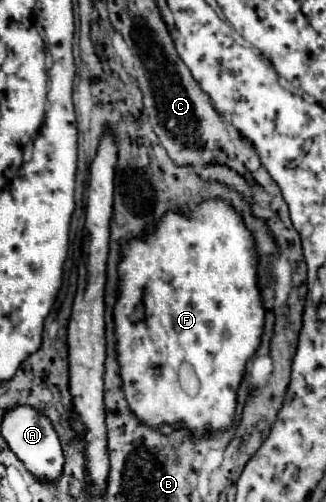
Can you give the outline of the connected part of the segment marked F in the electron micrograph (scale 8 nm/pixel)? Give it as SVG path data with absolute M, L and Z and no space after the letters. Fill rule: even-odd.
M210 199L204 201L200 205L194 207L190 217L184 217L182 213L166 213L166 217L162 217L158 229L146 237L146 241L130 241L130 245L126 245L124 249L124 257L122 257L122 265L118 265L118 271L122 273L122 289L118 295L118 303L114 307L114 319L116 319L116 341L118 341L118 361L120 361L120 375L124 381L124 393L128 399L130 409L134 409L134 413L138 415L138 419L146 425L154 425L160 427L162 433L170 433L174 427L186 427L190 429L196 437L208 435L210 431L220 431L220 429L228 429L232 425L232 415L236 409L236 389L240 385L242 373L244 373L244 365L246 361L254 355L254 351L260 345L260 333L262 333L262 325L264 325L264 309L260 303L260 293L258 293L258 285L256 285L256 261L250 255L252 249L252 235L250 231L242 225L242 219L238 217L238 213L220 199ZM138 291L142 293L142 315L138 321ZM188 361L194 371L196 377L200 381L200 391L196 393L196 397L188 395L182 391L180 387L180 365Z

